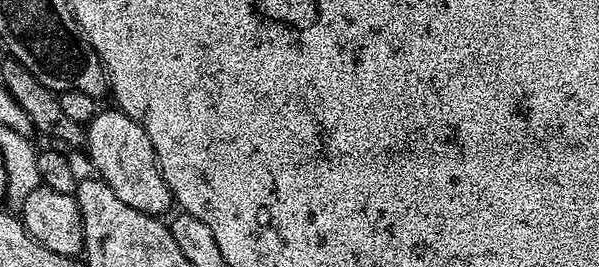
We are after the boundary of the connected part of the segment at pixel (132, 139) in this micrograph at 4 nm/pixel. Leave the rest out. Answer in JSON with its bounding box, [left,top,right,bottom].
[85,107,176,217]

